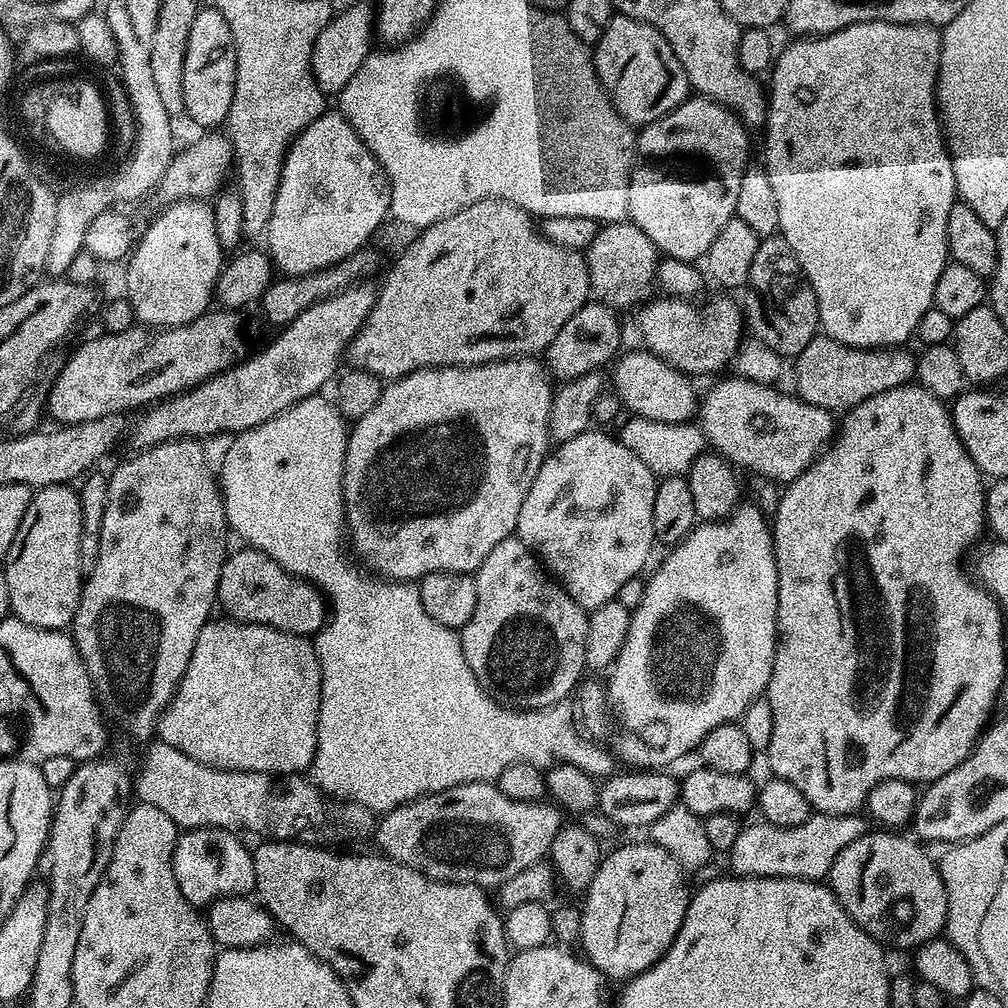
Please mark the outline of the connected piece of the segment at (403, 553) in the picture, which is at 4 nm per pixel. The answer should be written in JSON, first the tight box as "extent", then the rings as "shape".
{"extent":[344,358,554,582],"shape":[[[536,358],[497,360],[490,364],[474,364],[454,368],[423,368],[409,376],[391,381],[374,405],[374,410],[351,425],[348,434],[348,453],[344,459],[344,510],[346,528],[355,555],[373,573],[397,582],[418,582],[426,574],[435,572],[475,573],[482,566],[486,554],[515,533],[518,510],[550,451],[548,415],[552,413],[554,384],[545,365]]]}

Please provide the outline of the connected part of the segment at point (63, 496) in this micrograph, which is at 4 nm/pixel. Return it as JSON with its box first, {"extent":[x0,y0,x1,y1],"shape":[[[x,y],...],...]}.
{"extent":[2,484,82,630],"shape":[[[55,484],[33,491],[30,506],[22,514],[22,526],[2,561],[2,575],[10,590],[8,607],[15,619],[35,628],[64,630],[71,625],[82,587],[81,538],[82,510],[75,487]]]}

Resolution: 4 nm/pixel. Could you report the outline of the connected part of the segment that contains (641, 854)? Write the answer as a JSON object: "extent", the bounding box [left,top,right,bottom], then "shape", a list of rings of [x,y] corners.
{"extent":[579,842,690,982],"shape":[[[645,842],[645,844],[624,844],[621,848],[616,848],[612,853],[605,855],[601,859],[600,865],[596,868],[596,873],[591,882],[589,882],[586,891],[583,893],[582,914],[581,914],[581,932],[579,943],[584,944],[583,955],[588,963],[592,964],[599,972],[604,973],[609,981],[620,980],[619,982],[627,982],[633,976],[642,974],[650,966],[654,966],[665,956],[670,950],[670,946],[674,942],[674,938],[678,934],[678,930],[682,926],[682,922],[686,918],[686,910],[688,909],[688,901],[690,899],[690,888],[684,885],[685,873],[682,871],[681,865],[666,850],[659,848],[656,844]]]}

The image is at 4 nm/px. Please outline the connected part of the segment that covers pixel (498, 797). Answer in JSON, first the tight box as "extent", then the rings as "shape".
{"extent":[376,782,562,886],"shape":[[[492,782],[459,784],[441,792],[431,792],[429,796],[420,796],[383,813],[376,824],[376,844],[388,859],[417,868],[431,880],[499,886],[514,878],[514,874],[522,874],[522,870],[541,863],[551,853],[554,834],[558,834],[562,826],[560,816],[561,809],[555,803],[511,800]]]}

